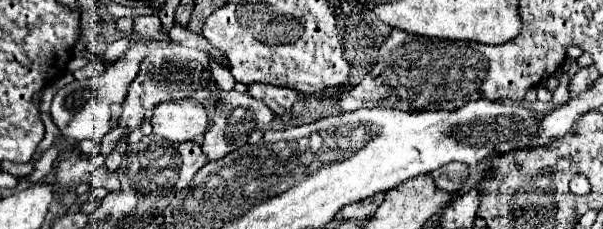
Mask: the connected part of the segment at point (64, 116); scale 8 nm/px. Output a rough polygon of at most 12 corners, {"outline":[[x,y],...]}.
{"outline":[[147,39],[103,75],[57,91],[51,117],[67,139],[101,143],[109,105],[125,99]]}

